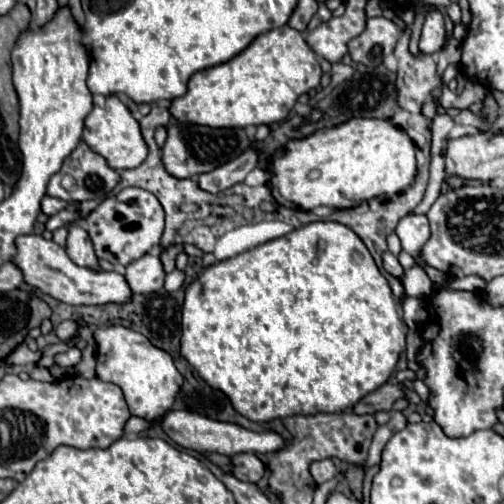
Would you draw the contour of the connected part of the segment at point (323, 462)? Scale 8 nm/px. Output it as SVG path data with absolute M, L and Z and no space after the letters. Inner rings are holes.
M320 459L320 461L314 461L310 465L310 475L314 477L316 485L322 485L324 481L336 477L336 473L338 473L338 469L330 459Z

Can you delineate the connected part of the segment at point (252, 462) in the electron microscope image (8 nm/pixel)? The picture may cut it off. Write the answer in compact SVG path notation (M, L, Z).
M254 453L234 455L234 477L248 483L258 483L264 477L264 471L264 463Z

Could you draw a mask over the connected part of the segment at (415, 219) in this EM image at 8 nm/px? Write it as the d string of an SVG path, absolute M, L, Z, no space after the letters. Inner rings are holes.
M416 213L404 215L396 225L396 235L402 241L402 249L416 257L418 251L422 249L422 245L426 243L426 239L430 237L428 217L426 215L416 215Z

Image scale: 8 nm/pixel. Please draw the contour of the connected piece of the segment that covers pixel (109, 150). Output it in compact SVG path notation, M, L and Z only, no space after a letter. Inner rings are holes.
M108 95L106 97L106 105L102 107L94 107L90 111L90 115L86 117L86 125L84 125L84 137L82 137L88 147L102 155L110 167L114 167L116 171L122 171L122 169L134 169L138 167L146 155L148 155L148 147L146 147L146 141L142 137L142 131L140 131L140 125L138 121L132 117L130 109L118 99L118 95Z

